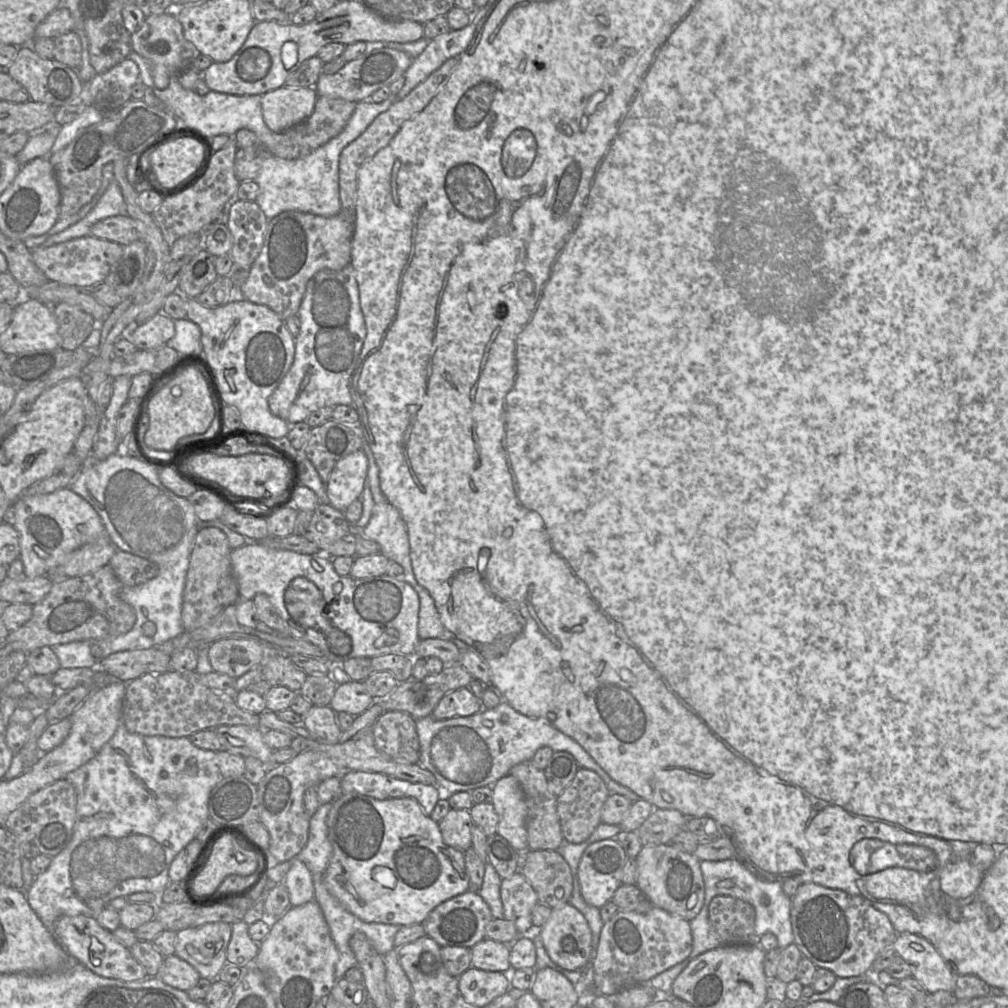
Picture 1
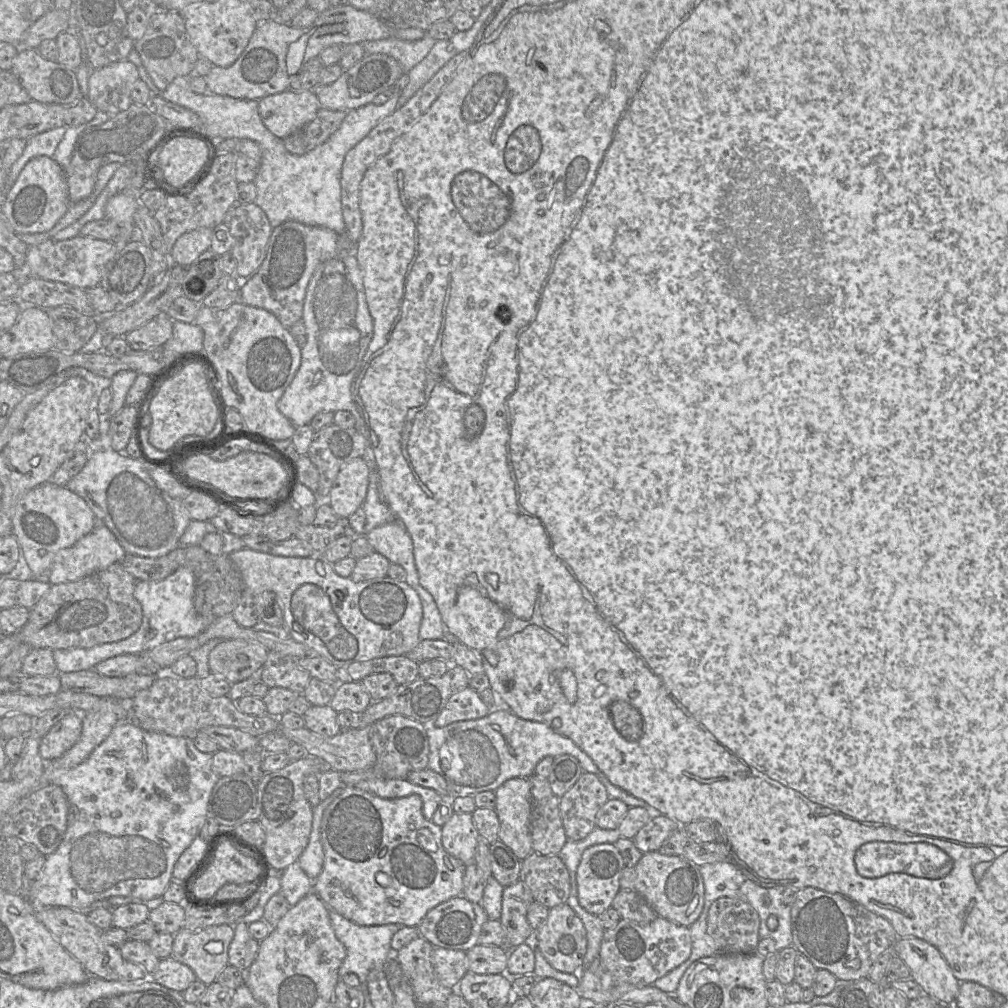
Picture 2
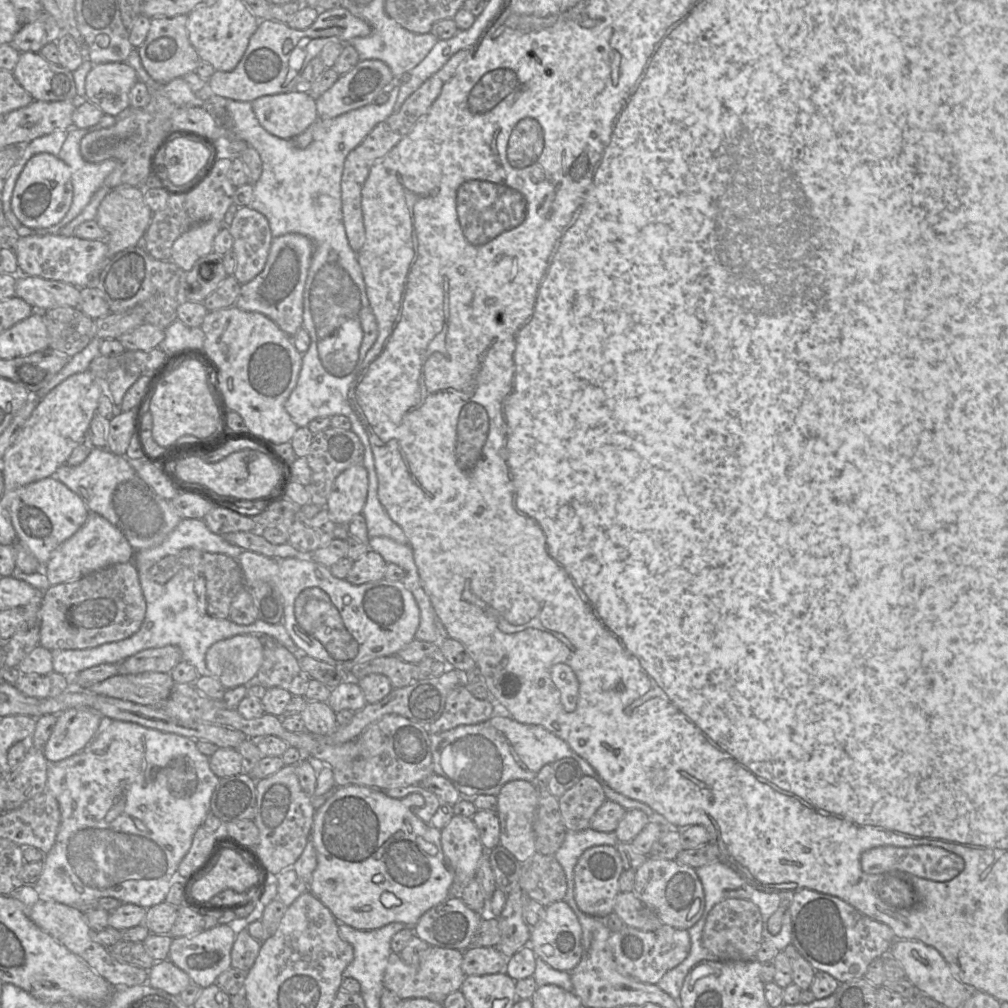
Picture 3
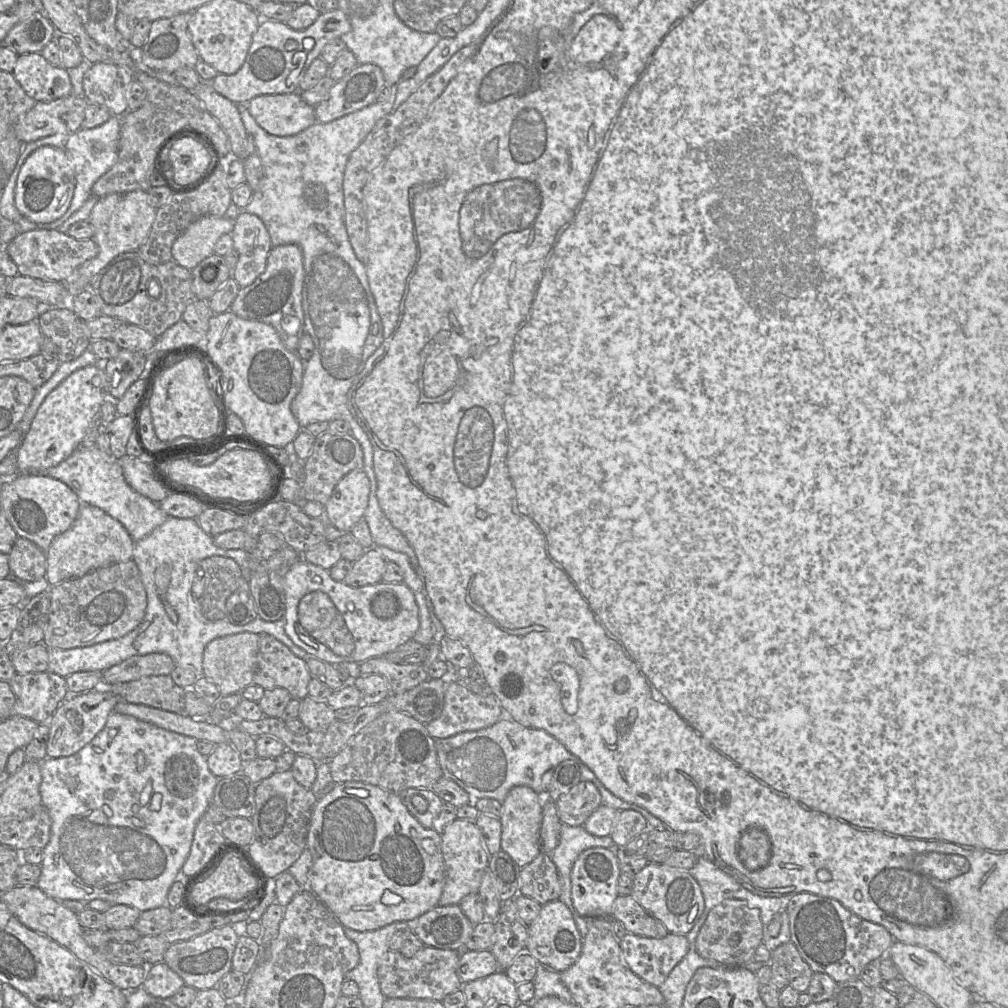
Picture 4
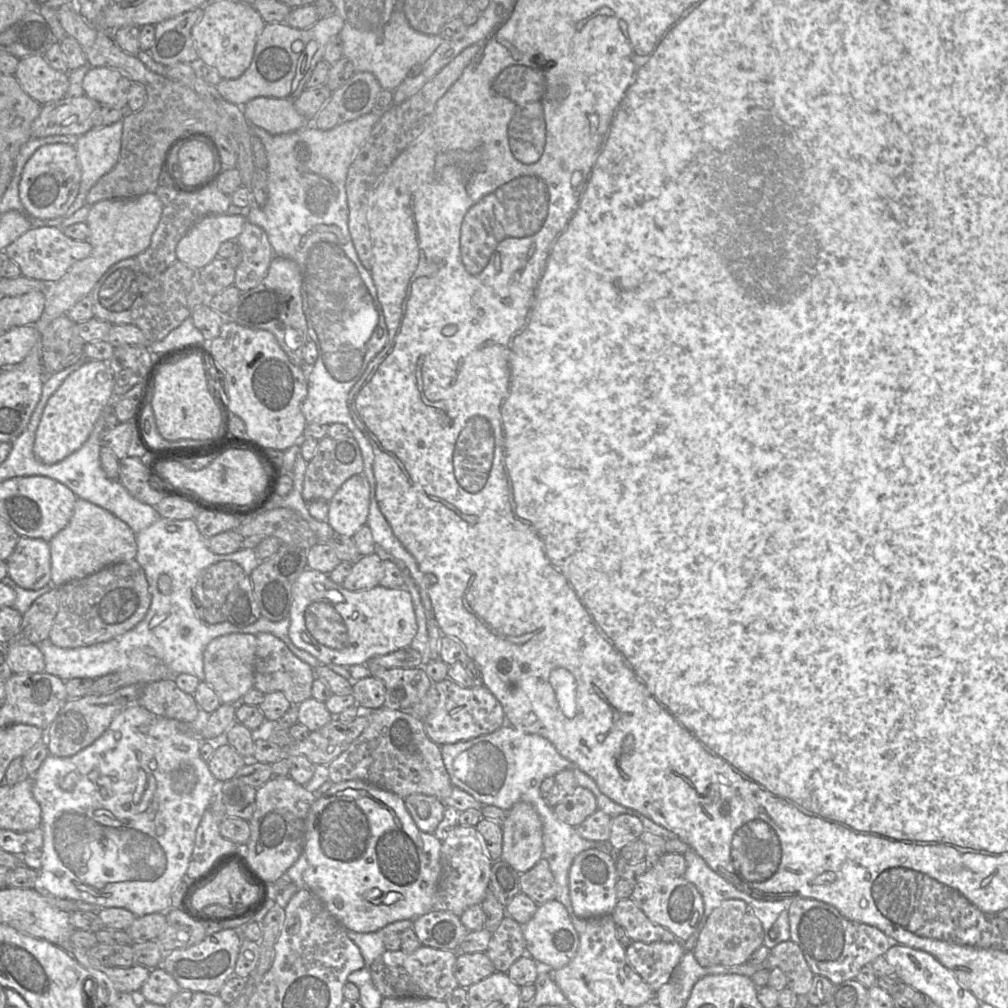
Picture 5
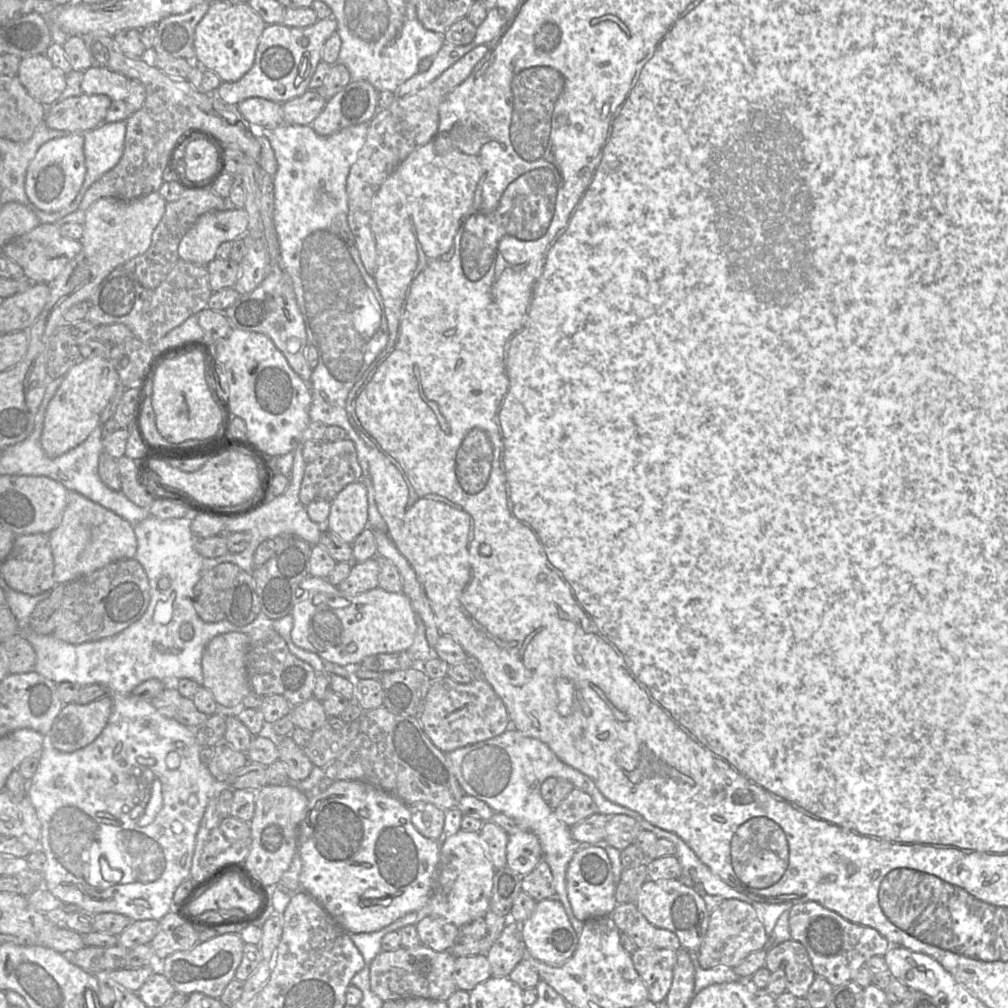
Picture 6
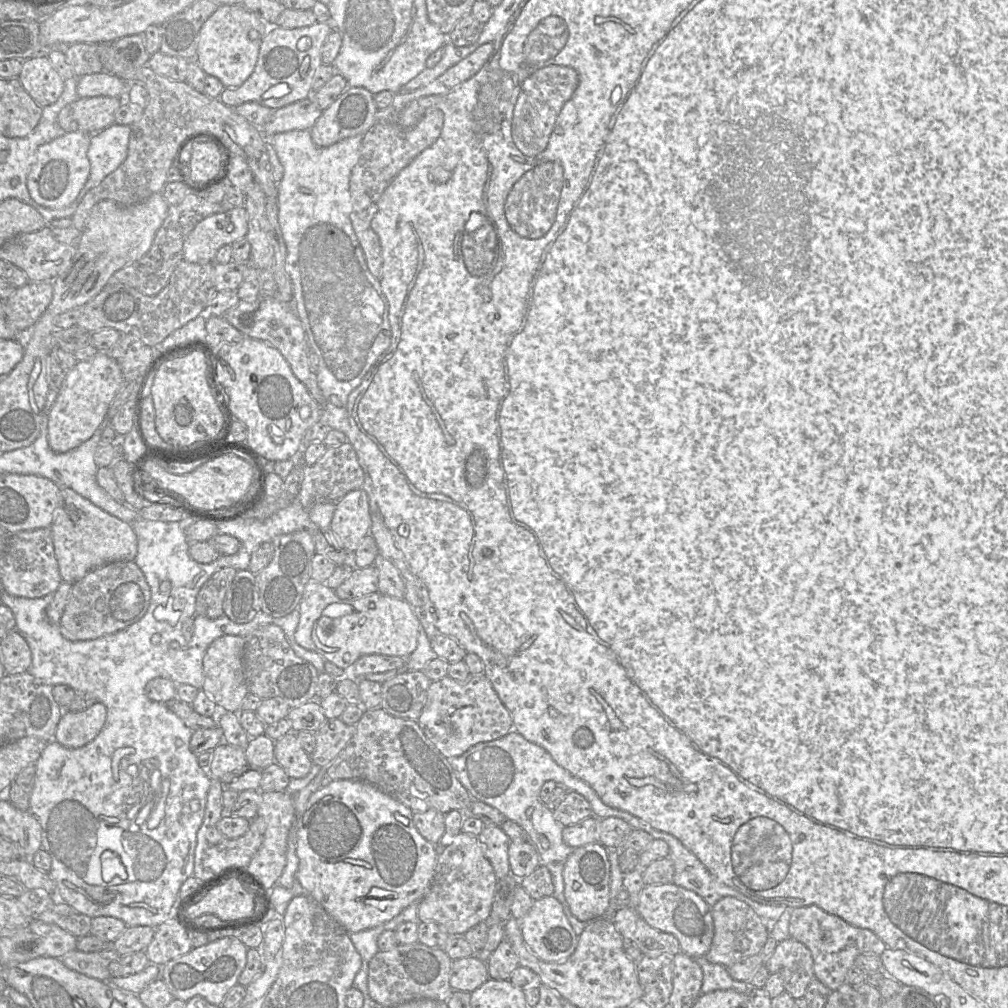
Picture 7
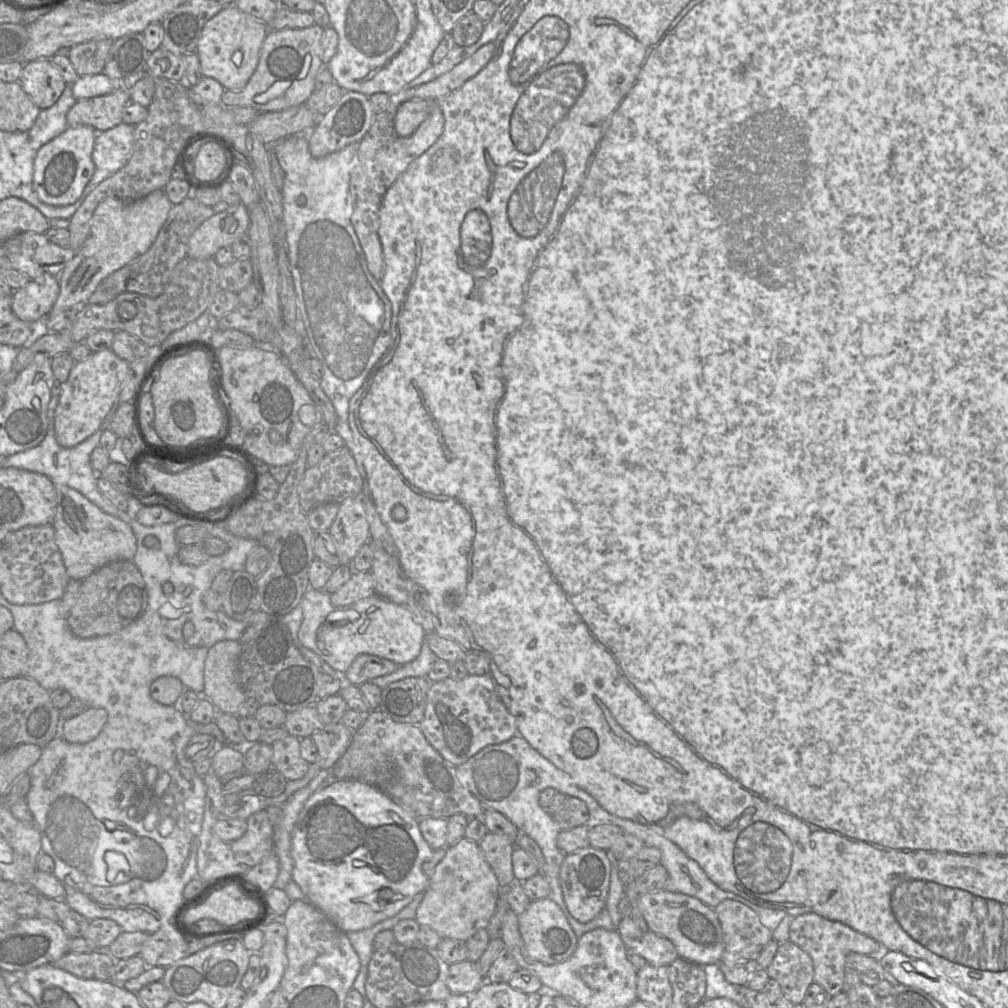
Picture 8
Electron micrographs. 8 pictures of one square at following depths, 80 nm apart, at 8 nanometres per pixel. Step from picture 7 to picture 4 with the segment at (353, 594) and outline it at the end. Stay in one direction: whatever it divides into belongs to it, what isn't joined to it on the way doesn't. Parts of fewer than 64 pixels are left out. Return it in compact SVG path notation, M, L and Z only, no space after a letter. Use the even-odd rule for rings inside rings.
M375 547L366 549L363 555L353 562L350 572L343 582L350 587L362 587L383 581L387 561Z

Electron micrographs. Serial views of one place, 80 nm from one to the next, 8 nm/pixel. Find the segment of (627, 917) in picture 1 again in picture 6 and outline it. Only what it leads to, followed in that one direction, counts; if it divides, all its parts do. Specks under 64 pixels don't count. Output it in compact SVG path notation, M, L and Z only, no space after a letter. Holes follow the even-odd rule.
M637 948L631 959L648 990L648 1000L653 1003L665 1000L672 984L677 950Z

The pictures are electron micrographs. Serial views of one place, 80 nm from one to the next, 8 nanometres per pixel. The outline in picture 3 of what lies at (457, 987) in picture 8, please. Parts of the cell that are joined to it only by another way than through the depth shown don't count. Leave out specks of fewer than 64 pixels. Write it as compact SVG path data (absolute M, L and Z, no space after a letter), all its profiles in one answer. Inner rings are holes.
M468 947L463 951L461 968L466 976L505 972L505 958L496 947Z

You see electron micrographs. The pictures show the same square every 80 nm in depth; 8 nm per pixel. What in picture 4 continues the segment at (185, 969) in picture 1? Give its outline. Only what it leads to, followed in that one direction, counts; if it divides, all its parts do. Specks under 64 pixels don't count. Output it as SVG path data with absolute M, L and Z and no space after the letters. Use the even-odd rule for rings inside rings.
M165 962L147 965L146 978L142 987L152 996L169 999L183 986L184 980Z

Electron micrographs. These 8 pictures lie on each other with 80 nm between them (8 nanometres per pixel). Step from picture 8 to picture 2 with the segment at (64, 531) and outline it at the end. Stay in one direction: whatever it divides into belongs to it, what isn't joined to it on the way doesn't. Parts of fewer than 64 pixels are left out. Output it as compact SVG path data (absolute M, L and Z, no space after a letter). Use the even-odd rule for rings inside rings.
M99 524L69 548L57 553L48 571L51 585L77 581L111 564L120 563L126 552L115 535Z

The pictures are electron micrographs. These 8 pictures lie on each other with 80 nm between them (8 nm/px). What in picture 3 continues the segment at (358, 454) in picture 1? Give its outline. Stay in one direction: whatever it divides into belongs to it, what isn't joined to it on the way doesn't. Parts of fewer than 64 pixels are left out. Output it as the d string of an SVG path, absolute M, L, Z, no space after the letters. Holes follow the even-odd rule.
M364 464L354 465L337 476L325 507L338 526L347 526L354 516L362 513L368 488L369 477Z

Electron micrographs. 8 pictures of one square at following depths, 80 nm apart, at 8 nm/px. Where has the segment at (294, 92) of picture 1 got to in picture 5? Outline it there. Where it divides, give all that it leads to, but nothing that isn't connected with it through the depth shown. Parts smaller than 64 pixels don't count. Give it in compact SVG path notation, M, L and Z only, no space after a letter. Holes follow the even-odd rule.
M256 97L245 103L242 109L250 125L272 135L299 130L309 122L297 112L292 99Z

